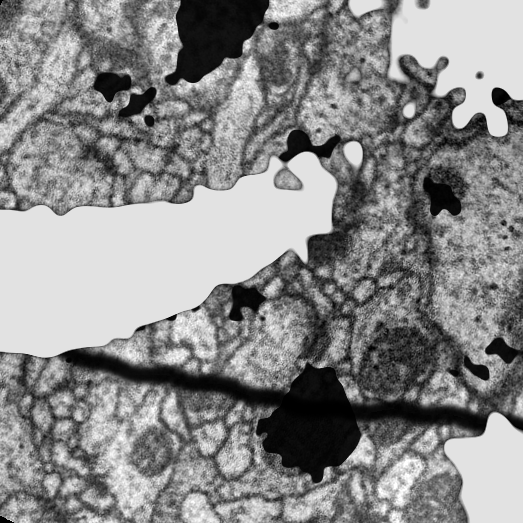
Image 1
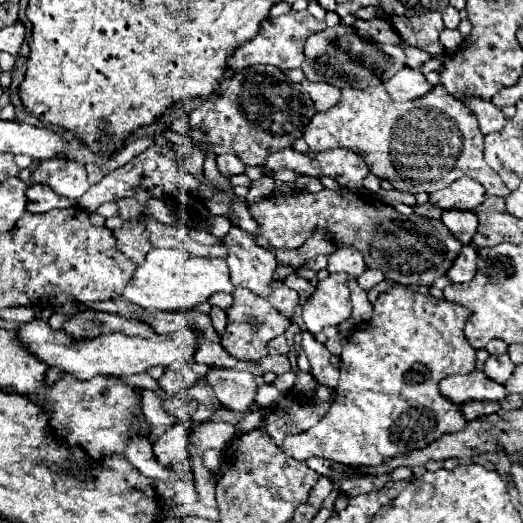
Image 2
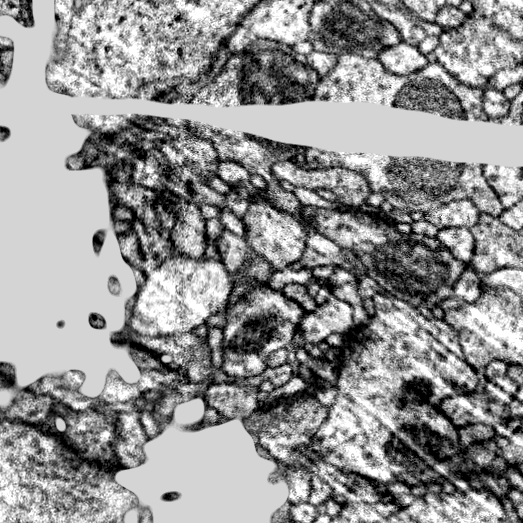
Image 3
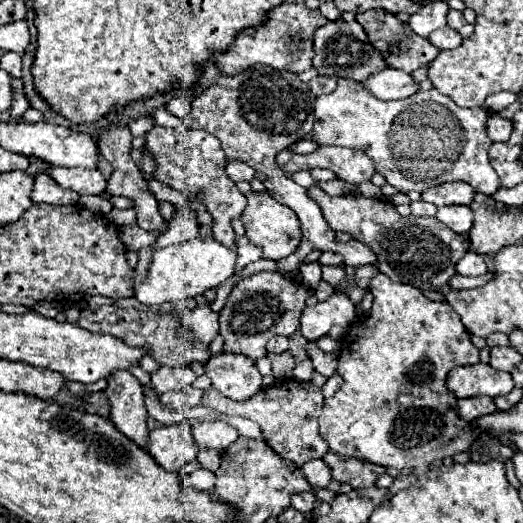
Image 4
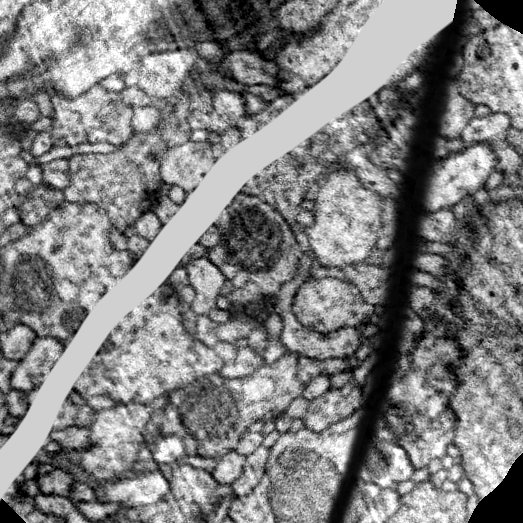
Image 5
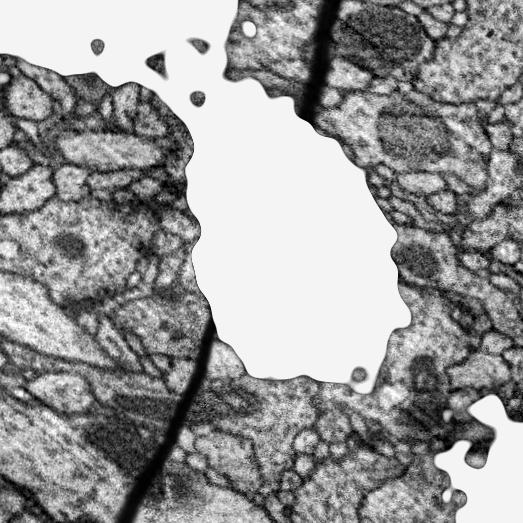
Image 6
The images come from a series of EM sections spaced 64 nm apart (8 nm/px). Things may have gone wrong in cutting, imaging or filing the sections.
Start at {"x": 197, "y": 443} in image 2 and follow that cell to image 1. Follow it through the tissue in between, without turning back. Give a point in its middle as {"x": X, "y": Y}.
{"x": 119, "y": 161}

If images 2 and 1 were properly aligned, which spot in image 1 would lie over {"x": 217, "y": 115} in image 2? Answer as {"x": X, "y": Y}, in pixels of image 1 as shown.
{"x": 409, "y": 302}

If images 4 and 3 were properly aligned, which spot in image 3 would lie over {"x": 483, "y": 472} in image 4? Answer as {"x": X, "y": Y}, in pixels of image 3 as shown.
{"x": 481, "y": 500}

